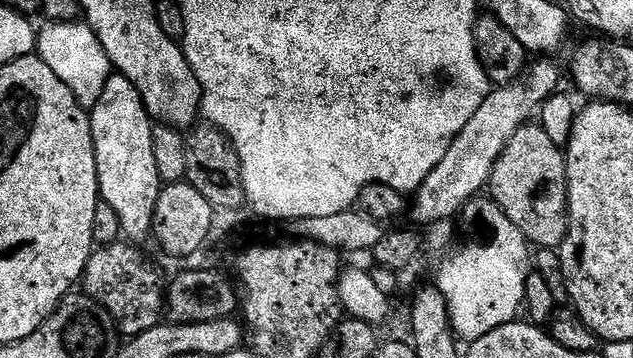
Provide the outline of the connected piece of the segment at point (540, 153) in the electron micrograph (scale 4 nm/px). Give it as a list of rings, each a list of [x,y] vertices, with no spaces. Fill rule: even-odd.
[[[538,124],[523,126],[513,136],[513,140],[509,140],[505,152],[501,152],[491,173],[489,194],[501,208],[501,212],[505,212],[505,216],[513,220],[517,228],[521,228],[521,232],[532,247],[558,248],[567,235],[567,155],[564,147],[553,144],[553,139],[543,131],[542,126]]]

